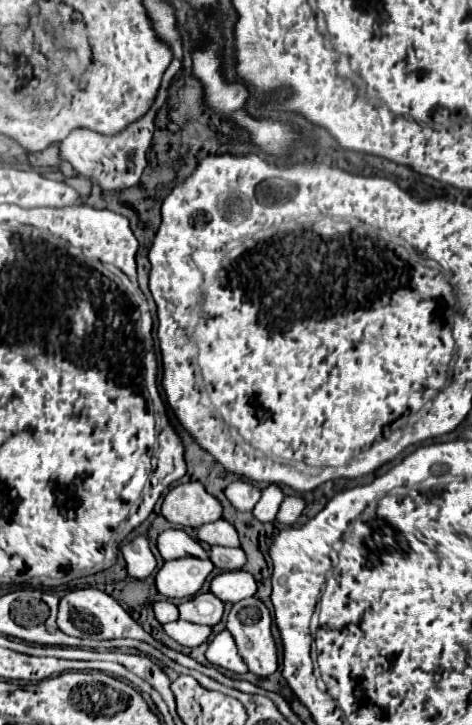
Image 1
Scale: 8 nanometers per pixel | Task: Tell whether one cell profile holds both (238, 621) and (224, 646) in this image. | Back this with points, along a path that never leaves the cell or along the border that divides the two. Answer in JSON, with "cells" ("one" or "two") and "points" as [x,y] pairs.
{"cells":"two","points":[[226,629],[232,634],[238,648],[238,653],[242,656],[242,661],[245,661],[246,665],[248,665],[249,671]]}

